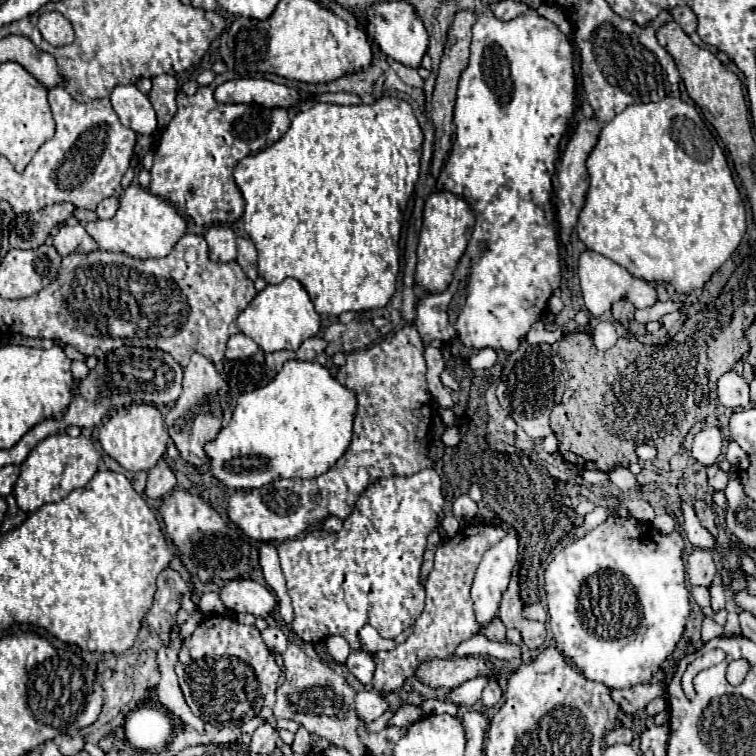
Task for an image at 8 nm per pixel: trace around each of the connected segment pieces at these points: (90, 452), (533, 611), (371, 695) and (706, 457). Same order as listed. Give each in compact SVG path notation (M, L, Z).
M52 434L44 438L26 458L26 462L20 466L20 476L14 484L14 498L20 510L32 514L36 512L42 504L48 502L58 502L66 498L72 490L84 488L90 478L98 472L98 462L100 456L94 448L94 444L86 436L72 438L68 434Z
M532 604L532 606L524 606L522 608L522 614L524 618L528 620L538 620L538 622L546 622L548 620L548 612L542 604Z
M376 690L358 692L356 698L354 698L354 704L358 708L358 718L362 722L366 722L366 724L380 718L388 710L388 704L386 704L384 696L380 692L376 692Z
M702 428L692 442L692 456L704 464L712 466L720 456L720 430L718 428Z

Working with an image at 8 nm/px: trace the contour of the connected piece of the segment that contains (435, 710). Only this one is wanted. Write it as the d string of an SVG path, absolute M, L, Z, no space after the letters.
M424 700L420 708L428 715L432 714L457 714L458 708L451 702L442 702L442 700Z

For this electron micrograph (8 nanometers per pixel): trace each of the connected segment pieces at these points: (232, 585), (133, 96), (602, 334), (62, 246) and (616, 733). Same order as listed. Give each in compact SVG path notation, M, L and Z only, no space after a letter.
M248 578L226 582L220 596L226 608L234 612L248 612L256 618L266 618L276 608L274 592Z
M116 86L110 96L112 108L118 114L120 122L138 132L138 134L158 134L156 112L146 94L142 94L136 86Z
M598 322L592 332L592 342L598 350L608 350L616 344L616 330L610 322Z
M62 226L58 234L54 236L54 248L60 256L68 256L70 252L94 252L98 250L98 244L88 236L84 226Z
M618 726L614 728L608 736L606 736L606 746L614 746L614 744L630 744L632 742L632 730L630 728L624 728L624 726Z

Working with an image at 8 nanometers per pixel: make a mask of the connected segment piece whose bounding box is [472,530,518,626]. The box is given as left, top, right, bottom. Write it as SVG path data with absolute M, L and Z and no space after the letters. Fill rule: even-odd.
M508 530L508 536L484 554L474 576L472 600L476 620L480 626L488 626L496 618L498 604L508 588L516 560L518 560L518 538L514 530Z

